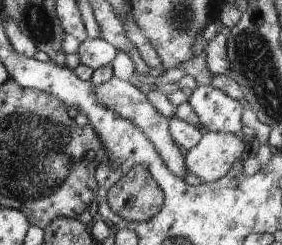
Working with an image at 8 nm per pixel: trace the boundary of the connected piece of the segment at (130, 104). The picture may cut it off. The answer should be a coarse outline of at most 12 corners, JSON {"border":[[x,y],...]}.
{"border":[[113,77],[98,103],[138,126],[174,176],[187,173],[169,120],[142,90]]}

